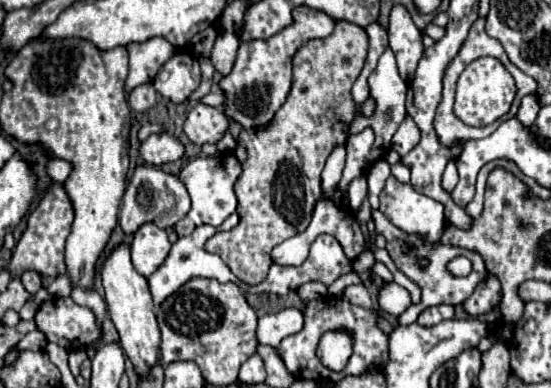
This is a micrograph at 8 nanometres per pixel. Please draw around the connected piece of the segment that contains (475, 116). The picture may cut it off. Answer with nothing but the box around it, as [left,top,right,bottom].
[455,58,515,126]

